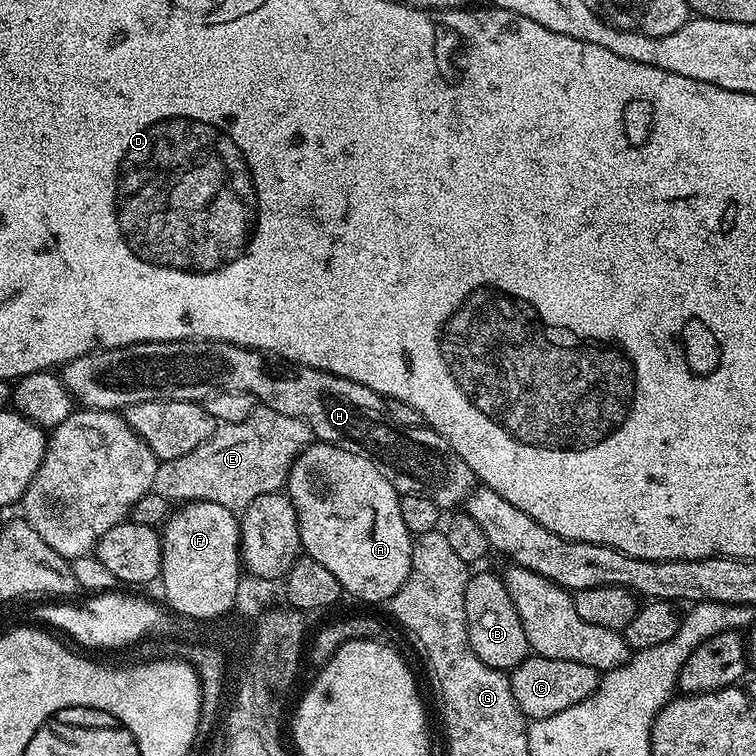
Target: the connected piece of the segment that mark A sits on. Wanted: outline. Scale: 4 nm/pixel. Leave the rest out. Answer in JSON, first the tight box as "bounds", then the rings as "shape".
{"bounds":[286,442,414,605],"shape":[[[313,442],[300,453],[300,457],[292,464],[286,485],[286,495],[292,499],[292,505],[298,514],[300,547],[306,555],[318,562],[322,562],[322,566],[326,566],[326,570],[330,570],[330,574],[334,574],[334,578],[338,578],[341,589],[347,595],[349,592],[350,595],[357,596],[358,599],[365,600],[368,604],[381,603],[380,605],[383,605],[391,600],[394,593],[402,587],[410,574],[414,536],[413,533],[406,530],[406,522],[402,522],[402,510],[400,509],[401,493],[397,492],[394,486],[390,486],[390,482],[386,482],[386,478],[378,471],[378,466],[374,466],[374,462],[370,462],[370,458],[362,458],[362,454],[350,454],[350,450],[342,450],[336,444]]]}

